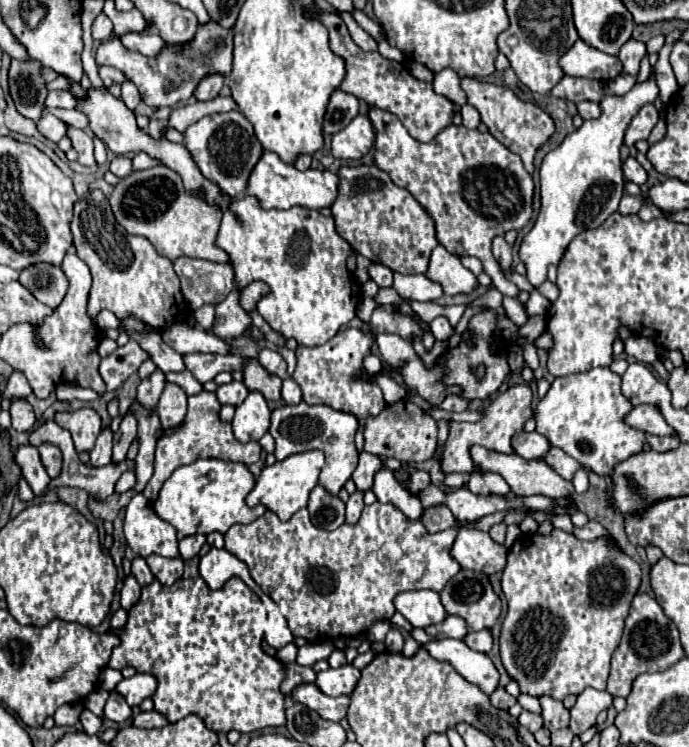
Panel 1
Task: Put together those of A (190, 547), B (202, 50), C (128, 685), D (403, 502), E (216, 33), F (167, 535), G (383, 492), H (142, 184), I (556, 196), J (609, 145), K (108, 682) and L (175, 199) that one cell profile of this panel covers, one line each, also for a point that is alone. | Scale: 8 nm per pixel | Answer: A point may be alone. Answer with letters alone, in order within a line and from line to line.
A
B E
C
D G
F
H L
I J
K

